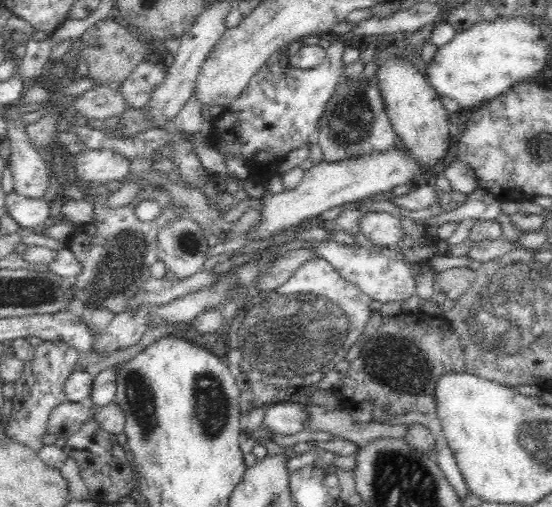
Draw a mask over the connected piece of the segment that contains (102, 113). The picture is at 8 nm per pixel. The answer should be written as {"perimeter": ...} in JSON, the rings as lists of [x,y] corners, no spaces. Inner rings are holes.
{"perimeter":[[[111,84],[98,85],[86,90],[80,97],[73,99],[73,108],[87,120],[121,116],[128,109],[124,94],[117,86]]]}

